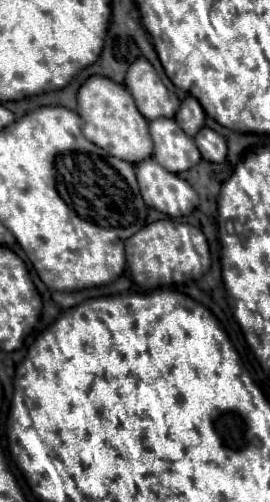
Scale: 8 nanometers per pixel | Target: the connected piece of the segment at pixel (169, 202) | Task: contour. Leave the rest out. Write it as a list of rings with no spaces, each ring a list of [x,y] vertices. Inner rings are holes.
[[[152,157],[136,165],[136,177],[144,203],[168,217],[186,217],[198,207],[192,185],[164,171]]]

